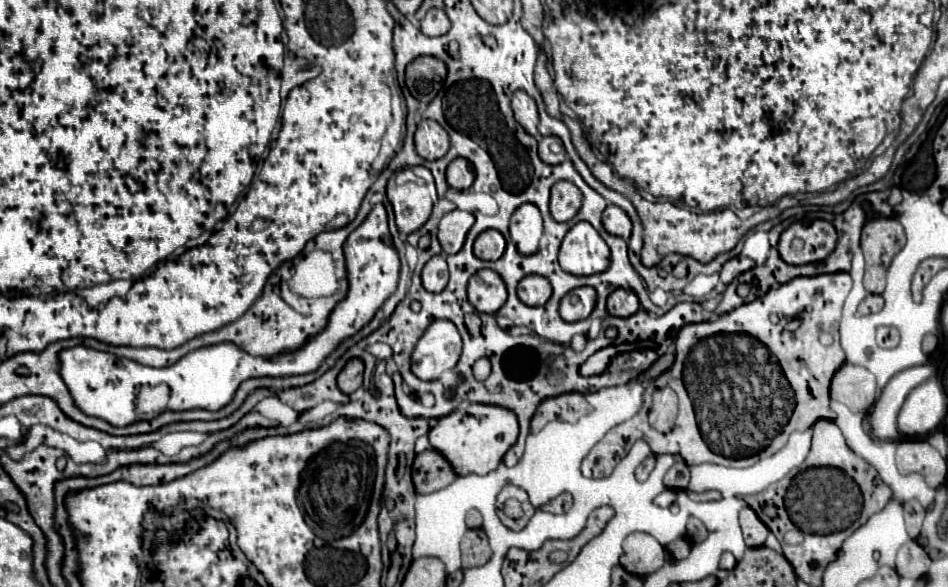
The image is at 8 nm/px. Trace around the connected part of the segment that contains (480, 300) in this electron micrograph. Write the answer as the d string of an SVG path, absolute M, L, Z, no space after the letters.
M478 270L468 282L468 300L478 312L496 314L506 302L504 280L494 270Z

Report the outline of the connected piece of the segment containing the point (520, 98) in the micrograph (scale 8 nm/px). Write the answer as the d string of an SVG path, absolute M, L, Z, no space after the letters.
M524 90L514 92L514 96L512 96L512 110L514 110L516 122L530 136L538 136L538 110L536 110L534 100Z

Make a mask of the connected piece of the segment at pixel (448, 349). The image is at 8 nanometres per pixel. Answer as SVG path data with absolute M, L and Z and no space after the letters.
M434 320L412 352L412 372L420 380L438 380L448 368L454 368L462 352L462 338L448 320Z

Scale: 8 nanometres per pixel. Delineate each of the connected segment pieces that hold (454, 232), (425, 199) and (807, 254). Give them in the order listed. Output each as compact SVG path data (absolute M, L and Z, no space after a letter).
M452 210L440 220L438 240L442 244L444 254L456 254L462 248L464 238L472 228L472 224L474 224L474 214L464 210Z
M390 178L386 196L394 206L396 226L404 234L416 232L432 214L432 198L428 186L418 186L414 182L398 186L394 184L394 178Z
M826 220L810 224L796 222L786 228L778 242L780 258L786 264L816 264L822 262L836 246L836 230Z

